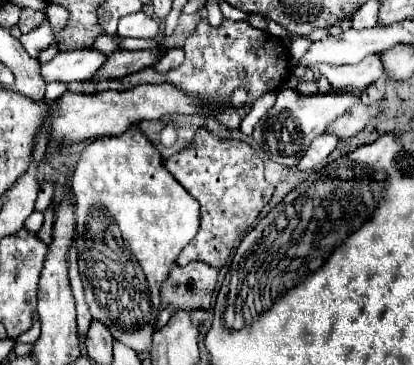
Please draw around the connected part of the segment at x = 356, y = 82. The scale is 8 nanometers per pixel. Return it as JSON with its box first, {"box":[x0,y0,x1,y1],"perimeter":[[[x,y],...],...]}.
{"box":[293,55,383,91],"perimeter":[[[369,55],[357,65],[315,65],[313,67],[295,67],[293,72],[296,76],[301,77],[310,69],[320,71],[329,79],[329,83],[335,89],[357,89],[363,91],[367,85],[375,83],[379,77],[383,77],[383,67],[379,63],[379,55]]]}

